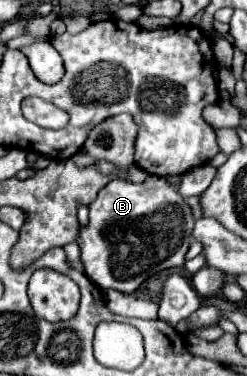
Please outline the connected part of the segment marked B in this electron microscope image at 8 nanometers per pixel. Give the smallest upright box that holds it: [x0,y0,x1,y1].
[78,176,194,292]

